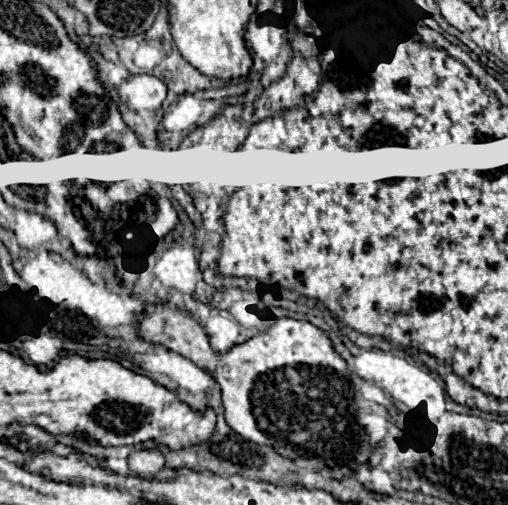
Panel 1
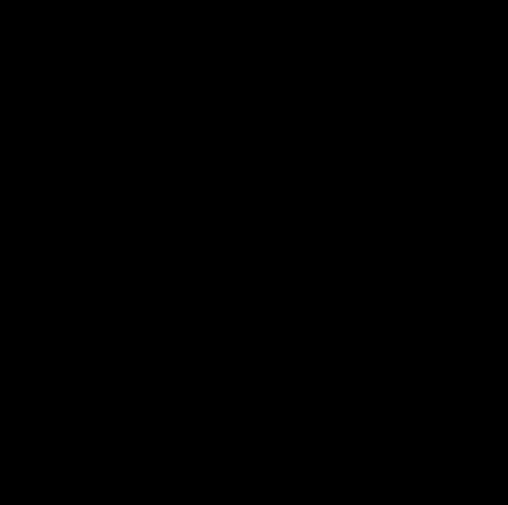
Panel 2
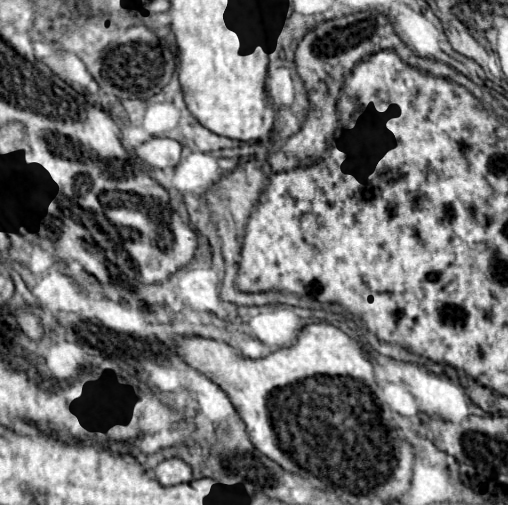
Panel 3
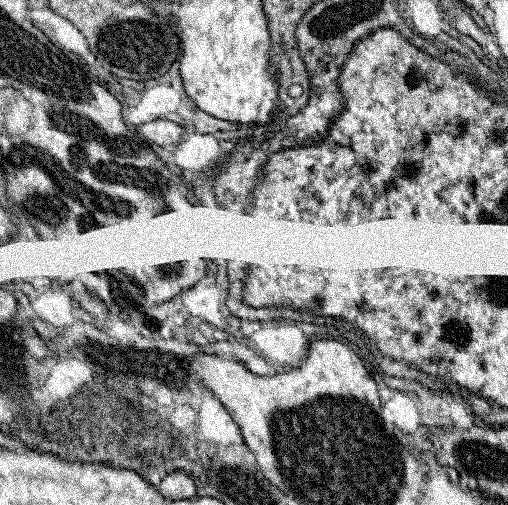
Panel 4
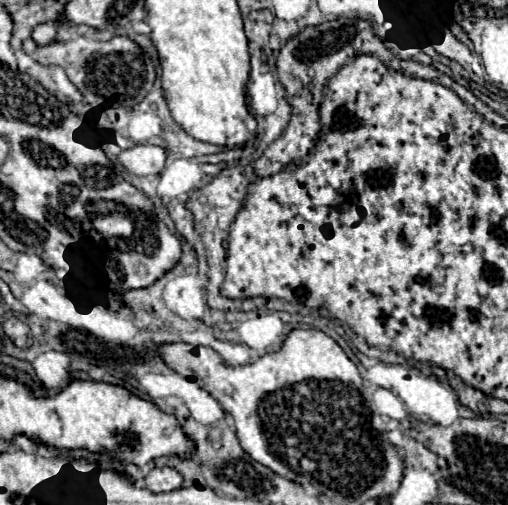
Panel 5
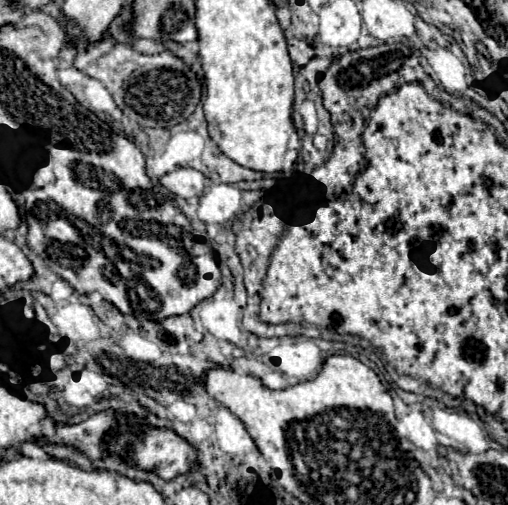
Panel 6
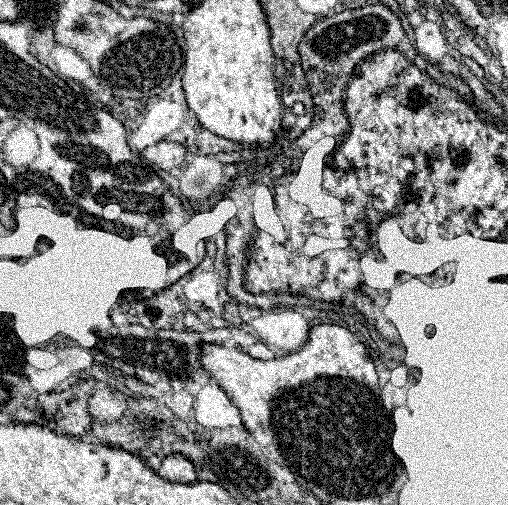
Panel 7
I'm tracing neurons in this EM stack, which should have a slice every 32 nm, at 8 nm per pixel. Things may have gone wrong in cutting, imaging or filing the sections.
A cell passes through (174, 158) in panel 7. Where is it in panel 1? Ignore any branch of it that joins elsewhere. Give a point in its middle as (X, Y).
(142, 92)

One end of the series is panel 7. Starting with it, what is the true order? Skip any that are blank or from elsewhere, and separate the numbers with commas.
7, 4, 6, 3, 5, 1

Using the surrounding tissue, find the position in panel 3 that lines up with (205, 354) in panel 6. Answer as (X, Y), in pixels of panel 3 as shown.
(185, 324)

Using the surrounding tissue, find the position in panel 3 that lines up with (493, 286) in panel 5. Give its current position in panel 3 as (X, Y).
(505, 285)

